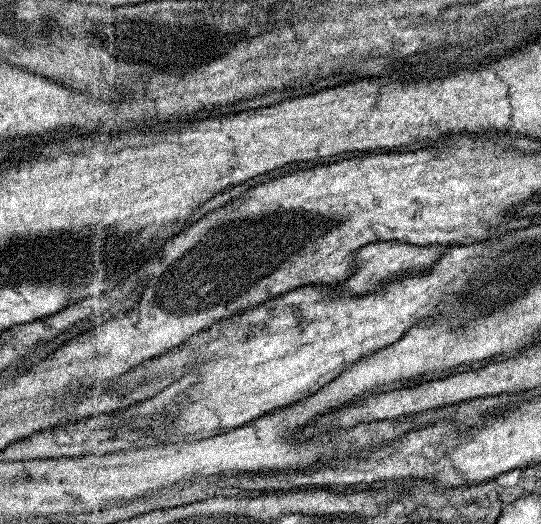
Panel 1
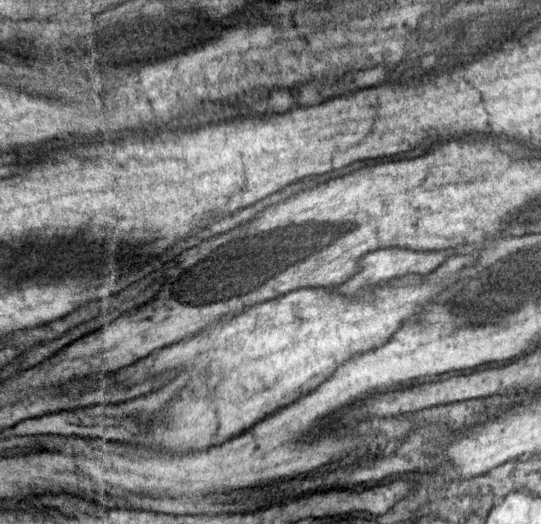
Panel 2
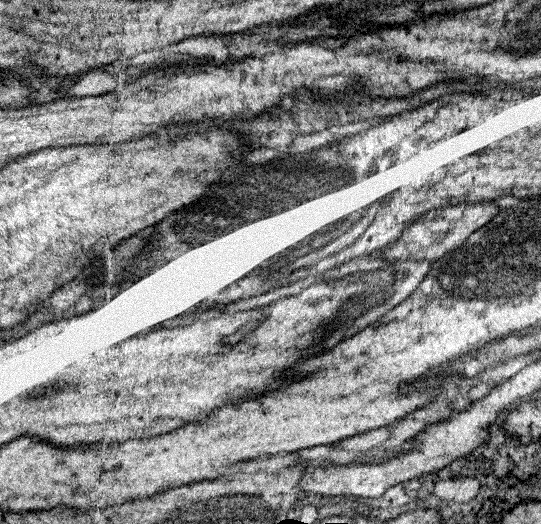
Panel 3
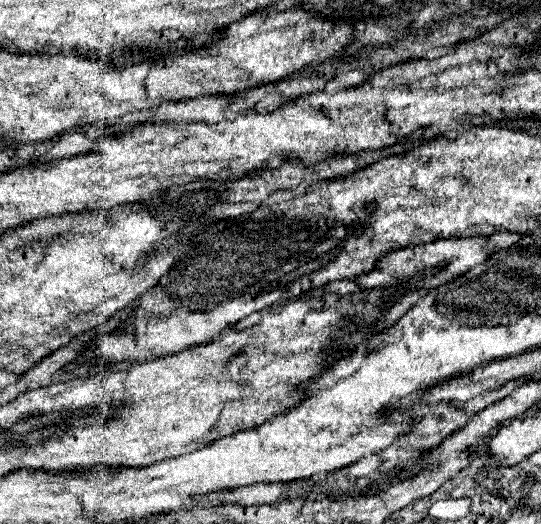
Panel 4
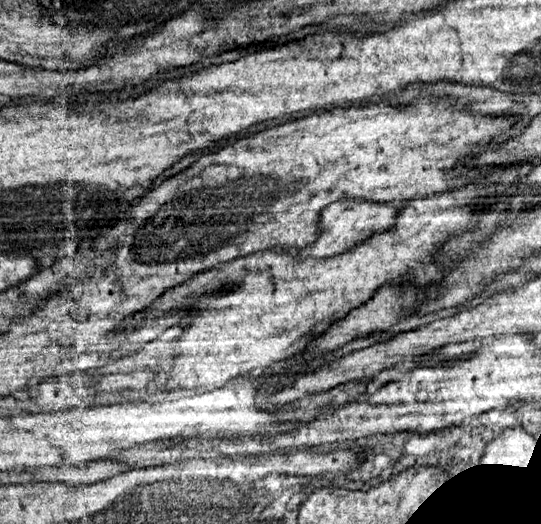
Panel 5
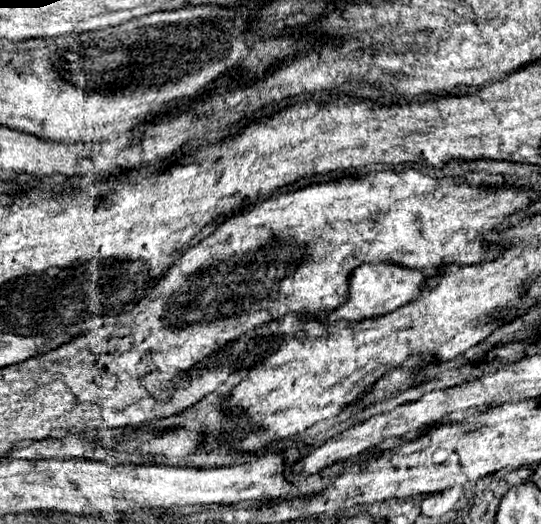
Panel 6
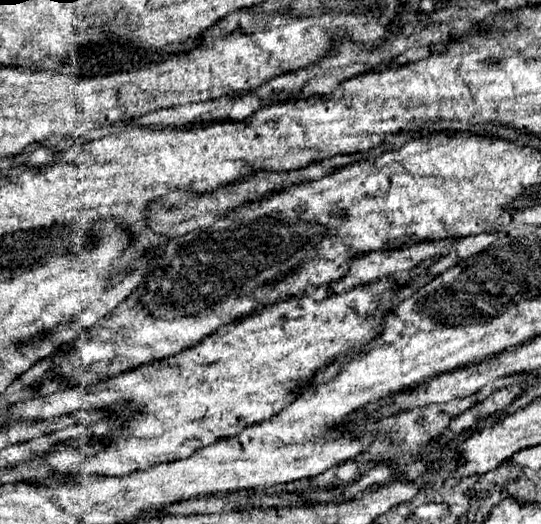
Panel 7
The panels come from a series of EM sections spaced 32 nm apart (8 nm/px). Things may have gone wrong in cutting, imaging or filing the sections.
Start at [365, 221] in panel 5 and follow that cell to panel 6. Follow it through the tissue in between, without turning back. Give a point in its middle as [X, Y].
[376, 290]

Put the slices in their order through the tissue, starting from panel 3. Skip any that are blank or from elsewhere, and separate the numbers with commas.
3, 4, 7, 2, 1, 5, 6

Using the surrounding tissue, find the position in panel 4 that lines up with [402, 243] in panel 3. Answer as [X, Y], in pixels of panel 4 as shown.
[384, 272]

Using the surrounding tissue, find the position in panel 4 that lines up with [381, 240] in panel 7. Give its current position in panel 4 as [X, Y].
[405, 237]

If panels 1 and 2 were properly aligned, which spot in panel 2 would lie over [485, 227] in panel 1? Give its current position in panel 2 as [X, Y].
[482, 235]

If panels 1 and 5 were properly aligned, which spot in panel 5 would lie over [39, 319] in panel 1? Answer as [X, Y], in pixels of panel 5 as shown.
[13, 287]

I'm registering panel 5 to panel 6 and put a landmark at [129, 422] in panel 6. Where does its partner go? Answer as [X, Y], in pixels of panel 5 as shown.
[99, 360]

